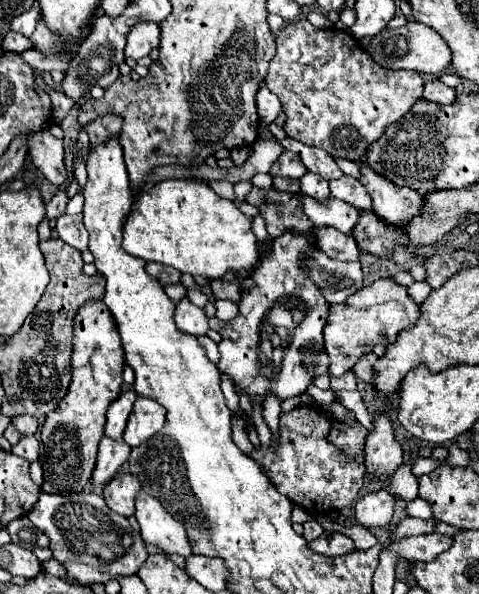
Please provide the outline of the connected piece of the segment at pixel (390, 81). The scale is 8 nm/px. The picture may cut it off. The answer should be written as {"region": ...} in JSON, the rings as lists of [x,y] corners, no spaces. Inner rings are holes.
{"region":[[[297,20],[297,22],[287,24],[287,26],[275,36],[275,44],[277,44],[277,54],[275,54],[275,58],[273,58],[271,64],[269,64],[269,72],[267,72],[267,78],[265,78],[265,86],[267,86],[271,92],[275,92],[275,94],[279,96],[281,104],[283,104],[283,112],[285,112],[285,116],[287,116],[285,126],[283,126],[285,134],[287,134],[289,138],[295,138],[295,140],[307,144],[307,146],[323,148],[323,150],[327,150],[329,156],[333,156],[333,158],[345,158],[345,160],[359,162],[359,160],[365,156],[367,148],[385,132],[385,128],[387,128],[389,124],[397,122],[401,116],[405,116],[405,112],[409,112],[409,108],[413,108],[413,104],[415,104],[417,100],[421,100],[421,94],[423,94],[423,78],[421,78],[417,72],[413,72],[413,70],[389,72],[389,70],[381,68],[379,64],[375,64],[375,62],[371,60],[369,54],[365,54],[365,50],[359,46],[359,42],[353,40],[353,36],[351,36],[349,32],[345,32],[345,30],[339,30],[339,28],[319,30],[319,28],[315,28],[315,26],[313,26],[311,22],[307,22],[307,20]]]}

